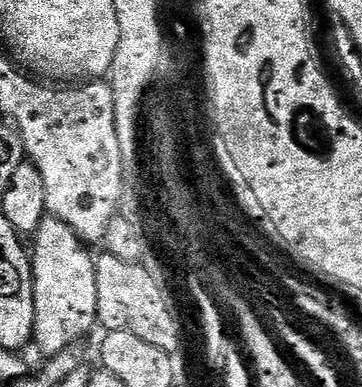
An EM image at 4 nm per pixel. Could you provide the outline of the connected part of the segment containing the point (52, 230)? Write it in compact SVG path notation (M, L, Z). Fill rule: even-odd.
M45 216L43 223L36 228L34 240L36 242L30 245L34 291L32 340L35 348L40 348L44 355L53 355L82 342L80 340L92 328L97 328L96 262L93 254L88 254L89 246L57 217Z

